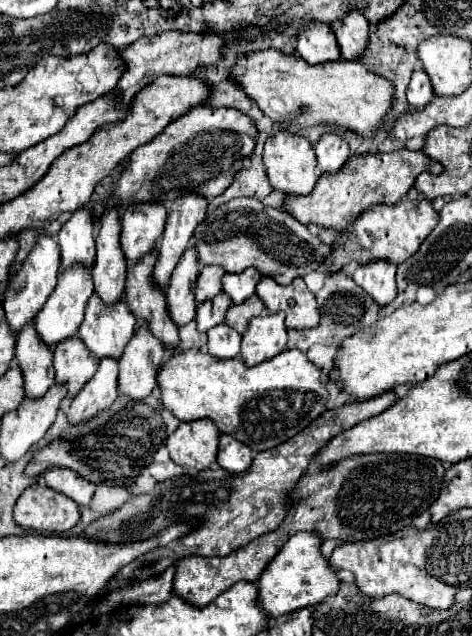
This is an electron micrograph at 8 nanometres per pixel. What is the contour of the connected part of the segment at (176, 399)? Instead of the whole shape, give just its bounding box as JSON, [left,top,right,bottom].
[157,349,327,453]

